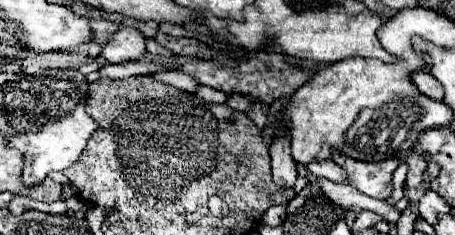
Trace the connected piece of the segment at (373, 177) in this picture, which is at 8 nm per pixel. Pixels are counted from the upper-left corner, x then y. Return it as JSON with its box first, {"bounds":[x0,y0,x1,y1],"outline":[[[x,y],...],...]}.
{"bounds":[333,149,399,199],"outline":[[[333,149],[333,161],[345,171],[345,183],[373,199],[389,199],[393,191],[393,171],[399,159],[385,159],[379,163],[357,161]]]}

